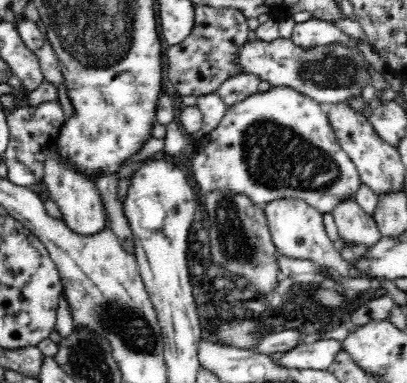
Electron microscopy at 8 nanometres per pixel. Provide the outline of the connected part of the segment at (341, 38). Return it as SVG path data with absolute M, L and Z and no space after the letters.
M310 19L307 22L296 24L293 28L292 42L301 48L315 48L344 44L348 48L357 49L356 44L337 26L321 19Z

